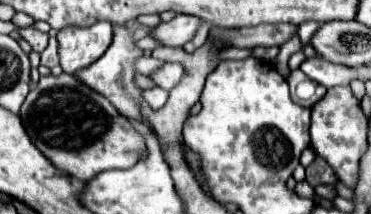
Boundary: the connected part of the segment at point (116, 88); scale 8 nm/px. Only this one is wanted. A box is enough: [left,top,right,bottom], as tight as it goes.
[81,26,143,118]

